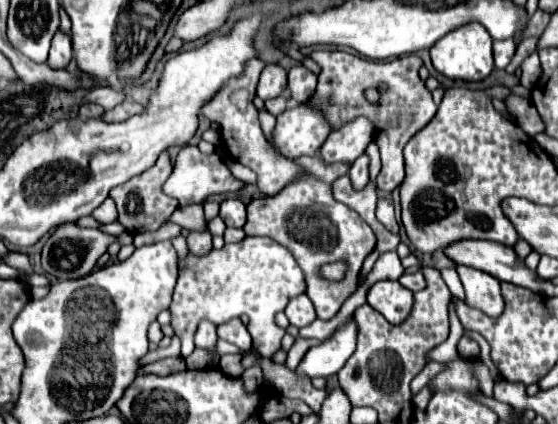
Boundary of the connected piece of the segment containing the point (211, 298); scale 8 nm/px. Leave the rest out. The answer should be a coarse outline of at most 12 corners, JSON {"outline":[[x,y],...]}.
{"outline":[[243,238],[179,262],[171,326],[181,358],[203,318],[251,320],[271,358],[275,314],[305,274],[271,238]]}

